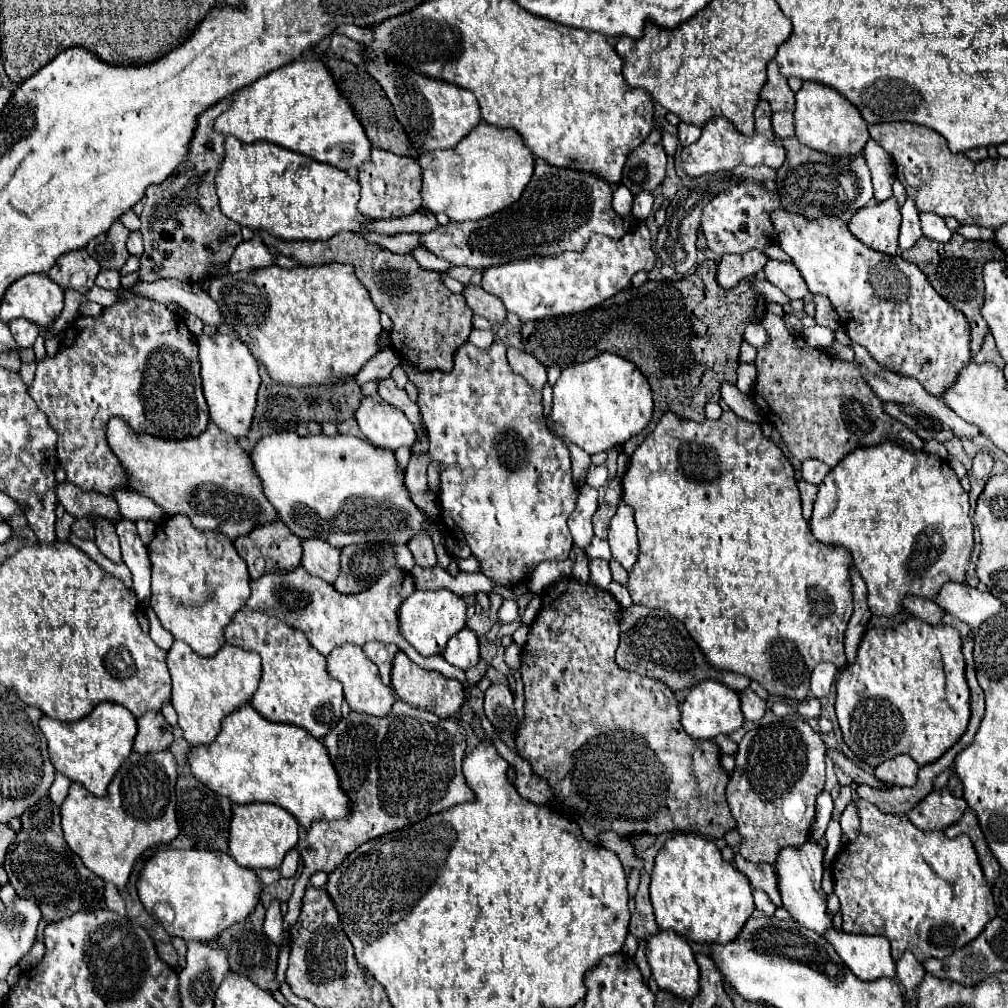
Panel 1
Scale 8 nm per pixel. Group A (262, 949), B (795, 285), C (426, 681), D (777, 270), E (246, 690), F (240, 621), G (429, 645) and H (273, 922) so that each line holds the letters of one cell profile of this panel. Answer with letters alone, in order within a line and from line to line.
A
B D
C
E
F
G
H

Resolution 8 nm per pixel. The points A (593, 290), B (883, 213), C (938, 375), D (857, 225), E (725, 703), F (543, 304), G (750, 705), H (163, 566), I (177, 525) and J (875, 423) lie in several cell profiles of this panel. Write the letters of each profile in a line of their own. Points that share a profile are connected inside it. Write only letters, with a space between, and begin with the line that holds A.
A F
B D
C
E
G
H I
J

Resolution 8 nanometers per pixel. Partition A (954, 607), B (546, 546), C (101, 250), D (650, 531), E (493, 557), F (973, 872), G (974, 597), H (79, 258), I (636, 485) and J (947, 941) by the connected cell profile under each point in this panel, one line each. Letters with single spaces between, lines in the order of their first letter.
A G
B E
C
D I
F J
H

